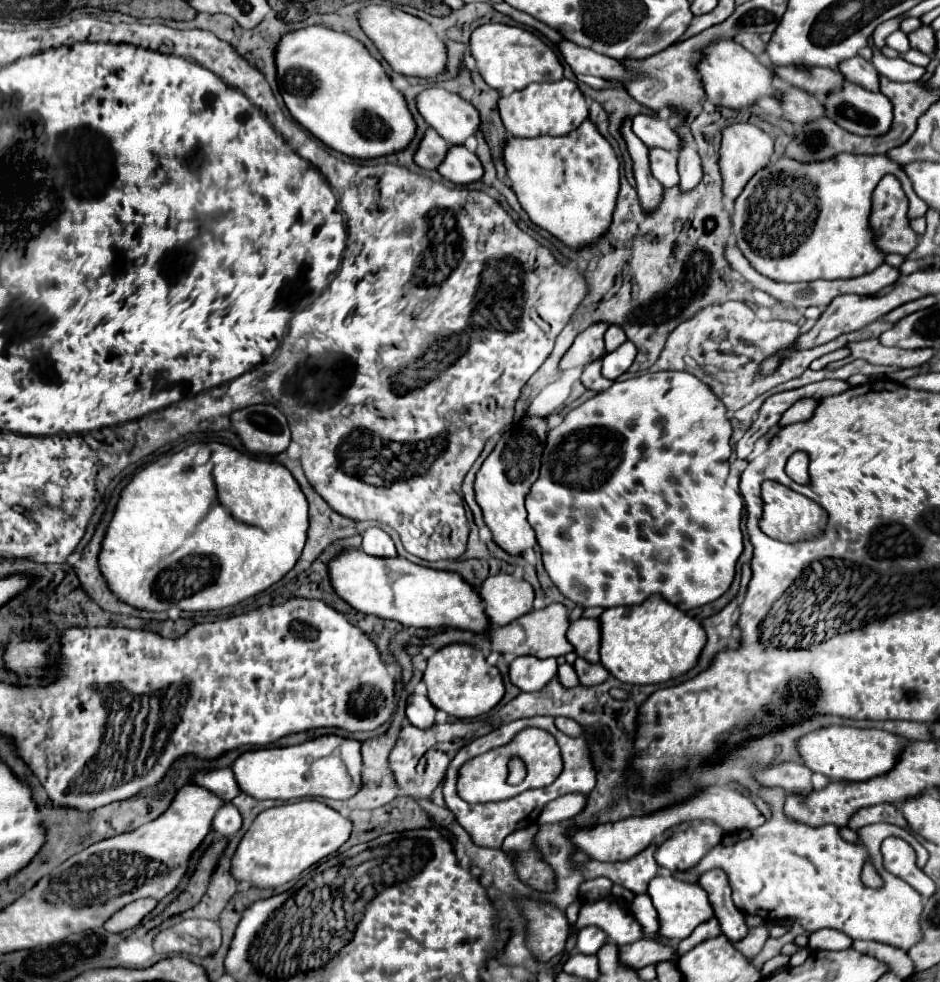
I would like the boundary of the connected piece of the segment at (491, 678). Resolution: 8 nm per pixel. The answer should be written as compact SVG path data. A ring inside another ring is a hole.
M451 643L435 651L427 659L423 681L427 685L427 697L433 703L433 707L457 719L473 719L483 713L489 713L505 693L499 669L491 667L485 661L481 649L467 643Z

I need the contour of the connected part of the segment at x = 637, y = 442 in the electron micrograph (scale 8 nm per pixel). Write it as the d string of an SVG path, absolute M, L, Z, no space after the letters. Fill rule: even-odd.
M661 371L661 373L645 373L627 381L615 381L607 391L597 393L595 397L587 399L573 411L565 415L561 425L548 432L539 469L539 479L533 483L525 505L529 513L529 523L533 531L537 533L537 543L543 553L543 565L551 577L551 581L557 585L557 589L571 601L575 601L581 607L619 607L619 605L637 605L643 603L647 597L659 593L667 601L671 601L677 609L689 611L695 607L703 607L715 599L719 599L731 585L735 577L735 563L739 555L743 553L743 535L741 535L741 509L743 499L737 489L727 485L727 473L729 473L729 457L731 457L731 421L727 415L727 407L717 399L717 395L699 381L695 375L689 375L685 371ZM585 429L585 437L603 437L609 445L603 447L603 467L605 471L593 473L593 481L589 485L569 483L565 481L567 465L569 461L561 457L563 453L563 441L565 438L577 431Z

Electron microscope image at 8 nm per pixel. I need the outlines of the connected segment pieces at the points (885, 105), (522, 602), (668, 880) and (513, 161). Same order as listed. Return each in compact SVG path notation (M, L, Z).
M845 81L841 89L827 93L825 99L823 99L823 107L825 107L825 117L829 117L839 127L843 127L843 129L847 129L849 133L855 133L855 135L875 137L875 135L887 133L889 125L893 121L893 105L885 95L867 91L861 85L855 85L851 81Z
M513 575L487 577L479 589L491 625L509 625L533 609L533 587Z
M657 875L649 883L649 897L653 899L653 905L659 913L661 923L661 935L673 941L683 941L693 933L693 929L713 917L713 909L707 901L707 893L689 881L677 881L673 875Z
M587 119L563 137L507 137L503 161L511 189L529 219L573 249L597 241L609 227L619 193L619 161L609 141Z

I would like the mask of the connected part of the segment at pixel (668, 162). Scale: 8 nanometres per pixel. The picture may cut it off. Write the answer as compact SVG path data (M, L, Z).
M649 149L649 161L651 161L651 173L663 187L673 187L679 183L677 157L671 151Z

